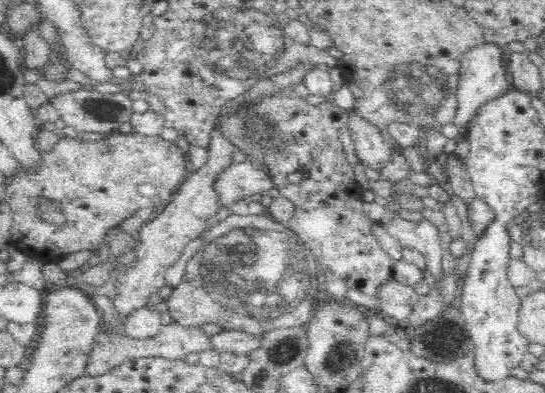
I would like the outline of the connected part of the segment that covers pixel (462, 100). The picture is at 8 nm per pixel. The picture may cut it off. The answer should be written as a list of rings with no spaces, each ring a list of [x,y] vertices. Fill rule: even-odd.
[[[486,43],[467,50],[460,59],[459,75],[455,84],[455,100],[457,107],[451,123],[464,135],[478,109],[490,99],[506,92],[511,87],[506,76],[506,68],[502,65],[500,48]]]

